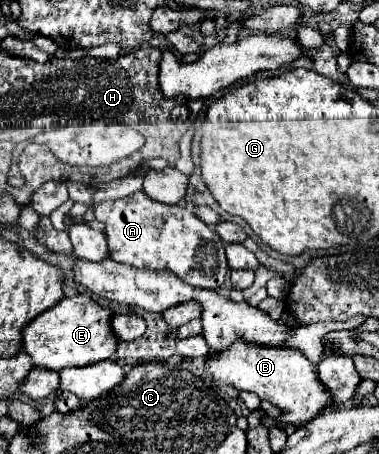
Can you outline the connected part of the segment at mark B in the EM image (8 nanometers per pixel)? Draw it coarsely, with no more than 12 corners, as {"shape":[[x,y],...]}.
{"shape":[[236,339],[206,359],[216,383],[252,391],[304,425],[332,403],[292,347]]}

